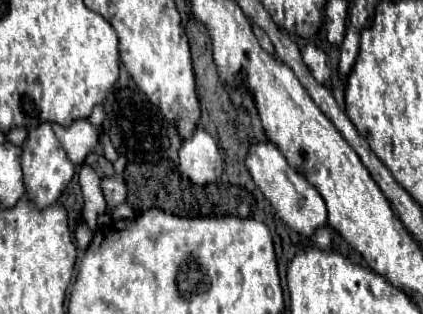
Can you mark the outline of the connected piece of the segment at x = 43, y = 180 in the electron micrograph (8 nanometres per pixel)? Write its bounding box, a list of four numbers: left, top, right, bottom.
[23,123,75,209]

